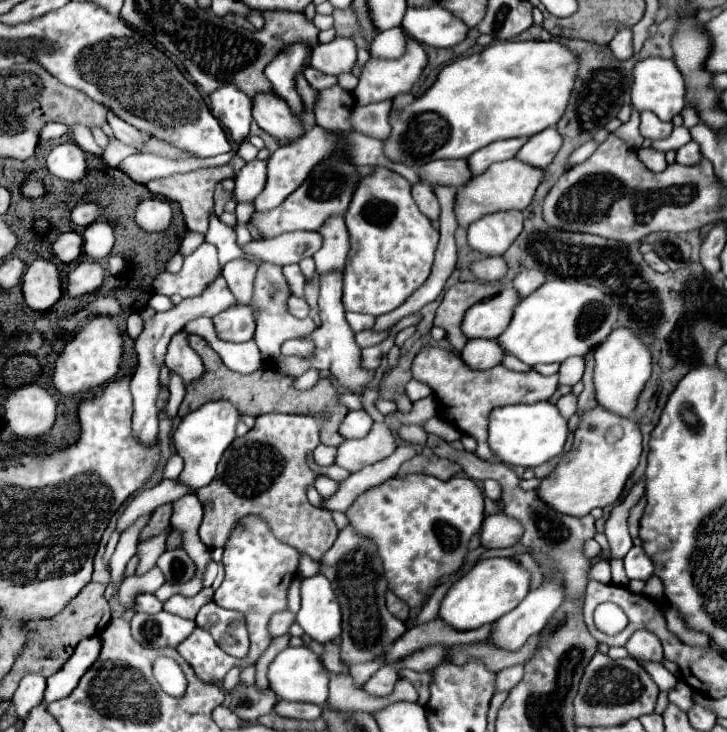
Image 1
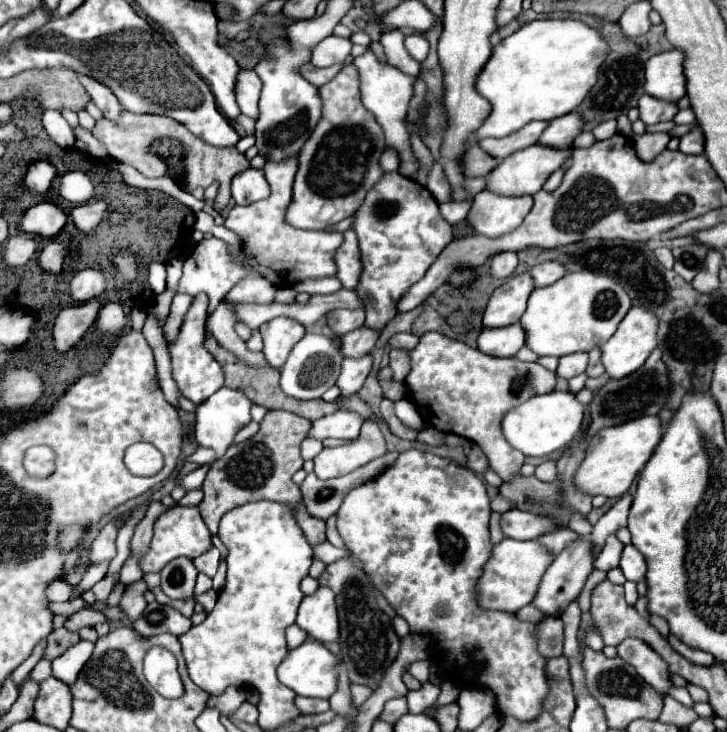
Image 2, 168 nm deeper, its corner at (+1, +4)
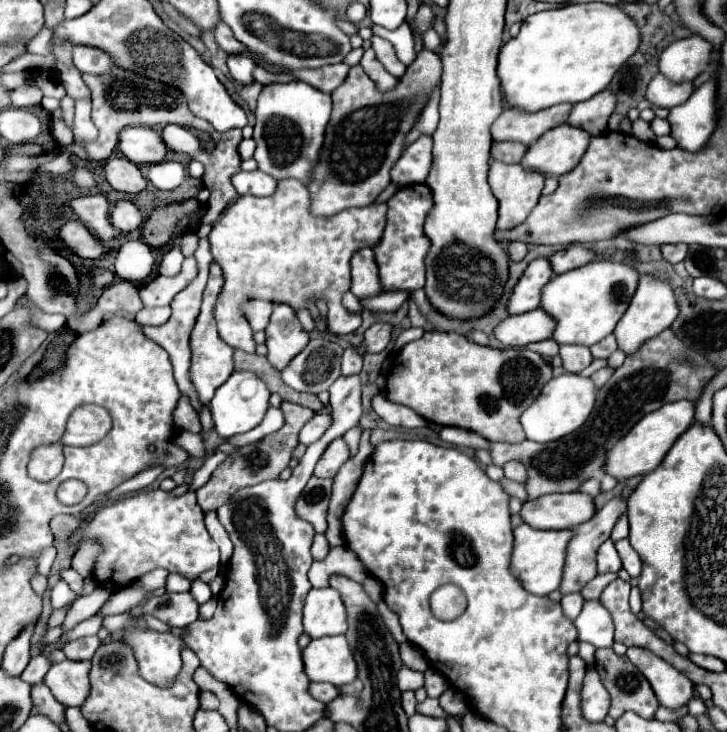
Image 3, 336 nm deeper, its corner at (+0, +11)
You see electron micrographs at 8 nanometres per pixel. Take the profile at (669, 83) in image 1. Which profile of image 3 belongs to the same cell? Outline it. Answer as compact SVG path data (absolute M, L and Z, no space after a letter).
M693 35L687 39L673 41L661 51L659 73L669 81L693 81L697 75L707 71L711 63L709 41Z

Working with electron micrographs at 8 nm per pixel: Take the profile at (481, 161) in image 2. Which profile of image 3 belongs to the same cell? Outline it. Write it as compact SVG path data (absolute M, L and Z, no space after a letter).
M495 141L491 145L491 159L505 161L505 163L519 163L525 149L527 147L521 143L499 143L499 141Z

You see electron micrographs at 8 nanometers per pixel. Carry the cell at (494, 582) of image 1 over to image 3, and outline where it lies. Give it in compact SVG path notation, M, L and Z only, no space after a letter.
M519 525L513 529L515 545L511 555L511 573L517 577L521 587L533 595L547 595L555 591L561 583L561 571L565 563L565 547L571 539L571 531L539 531L531 529L529 525Z

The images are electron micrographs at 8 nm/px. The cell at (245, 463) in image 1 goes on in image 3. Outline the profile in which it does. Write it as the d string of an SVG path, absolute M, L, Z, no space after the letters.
M281 403L281 411L285 415L285 425L279 431L267 435L265 439L261 439L257 443L251 443L251 445L245 445L245 447L235 449L213 471L211 479L207 481L207 485L203 485L201 489L197 489L197 501L199 501L199 505L201 505L203 511L215 511L215 509L219 509L221 505L225 505L225 501L229 501L229 497L233 497L233 493L237 493L243 487L257 485L257 483L267 481L267 479L279 479L279 473L285 467L289 467L291 453L293 453L293 449L299 443L299 431L301 431L301 427L315 413L311 409L301 407L301 405L295 405L295 403Z

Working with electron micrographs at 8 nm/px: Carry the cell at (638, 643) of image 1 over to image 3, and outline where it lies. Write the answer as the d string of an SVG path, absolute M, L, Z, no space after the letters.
M629 647L627 657L649 679L661 705L679 709L693 697L693 683L685 675L677 673L677 669L673 669L667 661L649 653L649 649Z

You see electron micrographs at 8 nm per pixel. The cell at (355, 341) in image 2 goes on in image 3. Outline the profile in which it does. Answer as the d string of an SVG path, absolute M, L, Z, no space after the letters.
M347 347L343 353L343 367L341 373L343 375L353 375L359 373L363 367L363 355L359 353L359 347Z

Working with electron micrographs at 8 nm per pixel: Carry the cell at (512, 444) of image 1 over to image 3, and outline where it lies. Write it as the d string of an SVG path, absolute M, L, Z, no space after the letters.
M565 373L565 375L553 377L543 387L537 401L533 401L533 405L529 405L529 409L521 415L521 425L523 425L527 439L537 441L537 443L549 443L549 441L561 439L561 437L573 433L575 429L579 429L587 421L589 413L593 411L593 405L595 405L593 381L579 377L579 375Z

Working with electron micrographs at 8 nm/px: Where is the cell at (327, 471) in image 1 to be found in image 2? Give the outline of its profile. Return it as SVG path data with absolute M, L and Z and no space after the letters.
M304 440L302 442L302 458L304 460L314 460L322 452L322 442L318 440Z

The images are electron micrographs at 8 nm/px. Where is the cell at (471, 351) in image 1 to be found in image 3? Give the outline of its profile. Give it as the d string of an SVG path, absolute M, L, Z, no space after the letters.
M541 309L527 311L523 315L509 315L495 329L493 337L507 347L525 347L535 341L551 337L555 321Z

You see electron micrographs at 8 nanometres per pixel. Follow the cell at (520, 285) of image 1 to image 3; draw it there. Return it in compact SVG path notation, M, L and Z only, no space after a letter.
M571 245L569 249L557 251L557 253L553 253L549 257L549 263L551 263L551 269L553 269L555 275L577 269L581 265L587 265L589 261L593 261L593 251L589 251L589 249L581 247L581 245Z

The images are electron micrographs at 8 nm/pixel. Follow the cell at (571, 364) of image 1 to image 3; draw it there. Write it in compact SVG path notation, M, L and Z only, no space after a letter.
M561 345L559 355L563 359L563 369L567 373L579 373L593 361L589 347L583 345Z

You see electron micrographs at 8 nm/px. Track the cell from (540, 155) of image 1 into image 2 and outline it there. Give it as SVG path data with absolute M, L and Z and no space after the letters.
M570 112L566 116L560 116L560 118L552 120L538 142L548 144L552 148L570 148L574 138L582 132L582 128L584 128L582 114Z

